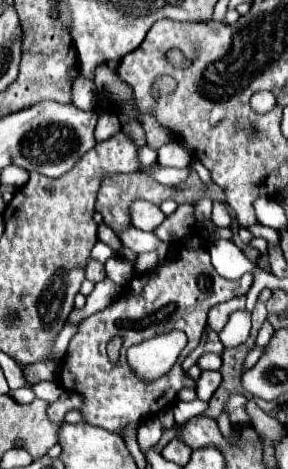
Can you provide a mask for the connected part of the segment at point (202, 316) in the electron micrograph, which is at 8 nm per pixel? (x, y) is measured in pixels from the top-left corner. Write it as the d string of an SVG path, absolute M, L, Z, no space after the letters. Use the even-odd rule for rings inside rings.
M205 248L181 252L167 266L157 266L150 272L141 274L141 278L133 278L123 294L105 310L95 312L93 316L79 322L59 372L61 388L67 392L73 390L83 398L83 406L79 408L83 420L117 434L127 428L137 428L147 416L155 416L173 408L181 388L195 388L195 380L187 376L187 372L181 368L181 362L197 348L207 324L207 312L213 304L247 294L253 282L251 274L245 274L239 280L227 280L219 276L209 262L209 252ZM171 330L183 330L189 338L189 348L181 352L177 366L173 366L169 374L151 384L139 382L125 364L125 350L131 344L139 344L147 338L153 338L155 334L165 334ZM113 338L123 340L117 362L111 362L107 356L107 344Z

